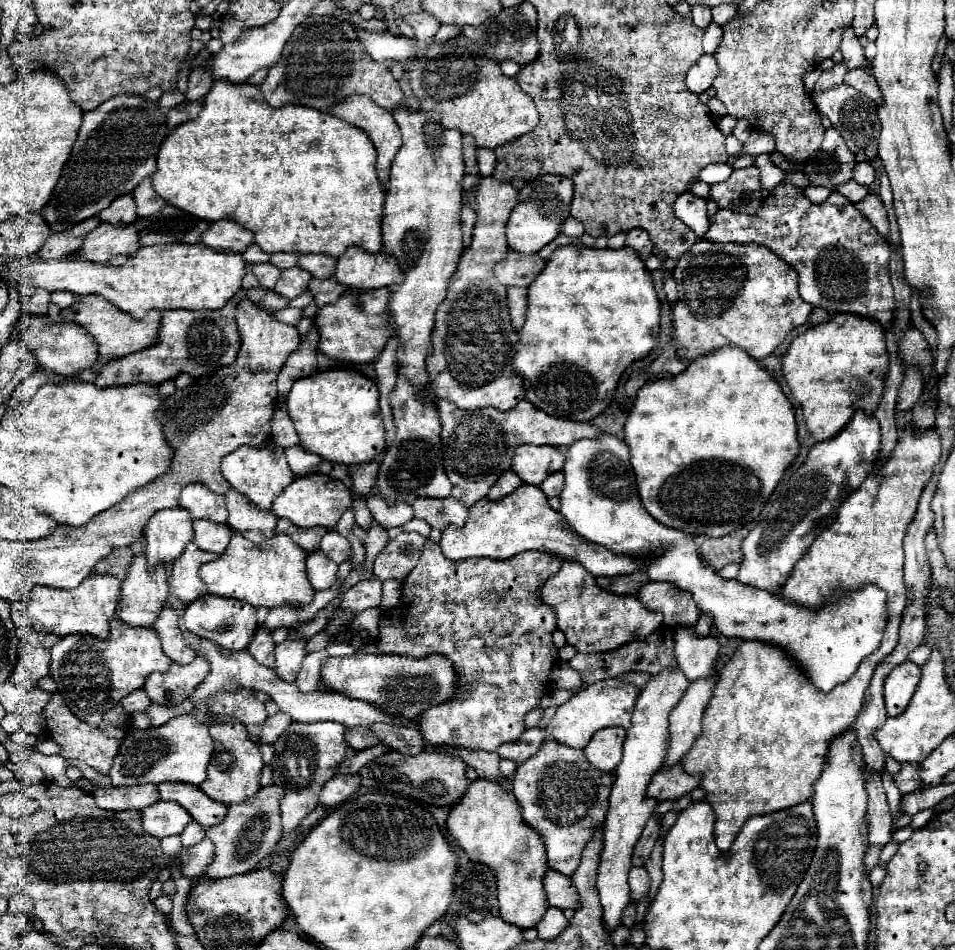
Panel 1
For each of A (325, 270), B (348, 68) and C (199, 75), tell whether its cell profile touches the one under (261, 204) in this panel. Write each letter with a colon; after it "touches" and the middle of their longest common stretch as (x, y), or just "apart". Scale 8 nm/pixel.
A: touches (319, 253)
B: touches (289, 104)
C: touches (207, 92)

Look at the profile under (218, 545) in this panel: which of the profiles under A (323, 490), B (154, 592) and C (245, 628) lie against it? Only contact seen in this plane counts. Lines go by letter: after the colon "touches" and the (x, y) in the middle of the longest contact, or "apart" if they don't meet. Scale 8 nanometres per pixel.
A: apart
B: apart
C: apart

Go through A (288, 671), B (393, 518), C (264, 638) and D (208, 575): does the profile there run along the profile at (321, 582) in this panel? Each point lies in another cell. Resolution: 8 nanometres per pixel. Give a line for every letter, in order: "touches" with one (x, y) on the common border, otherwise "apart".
A: apart
B: apart
C: apart
D: touches (307, 574)

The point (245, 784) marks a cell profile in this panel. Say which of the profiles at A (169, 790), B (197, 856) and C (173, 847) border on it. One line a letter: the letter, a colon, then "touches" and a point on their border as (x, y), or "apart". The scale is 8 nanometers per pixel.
A: touches (211, 797)
B: apart
C: apart

